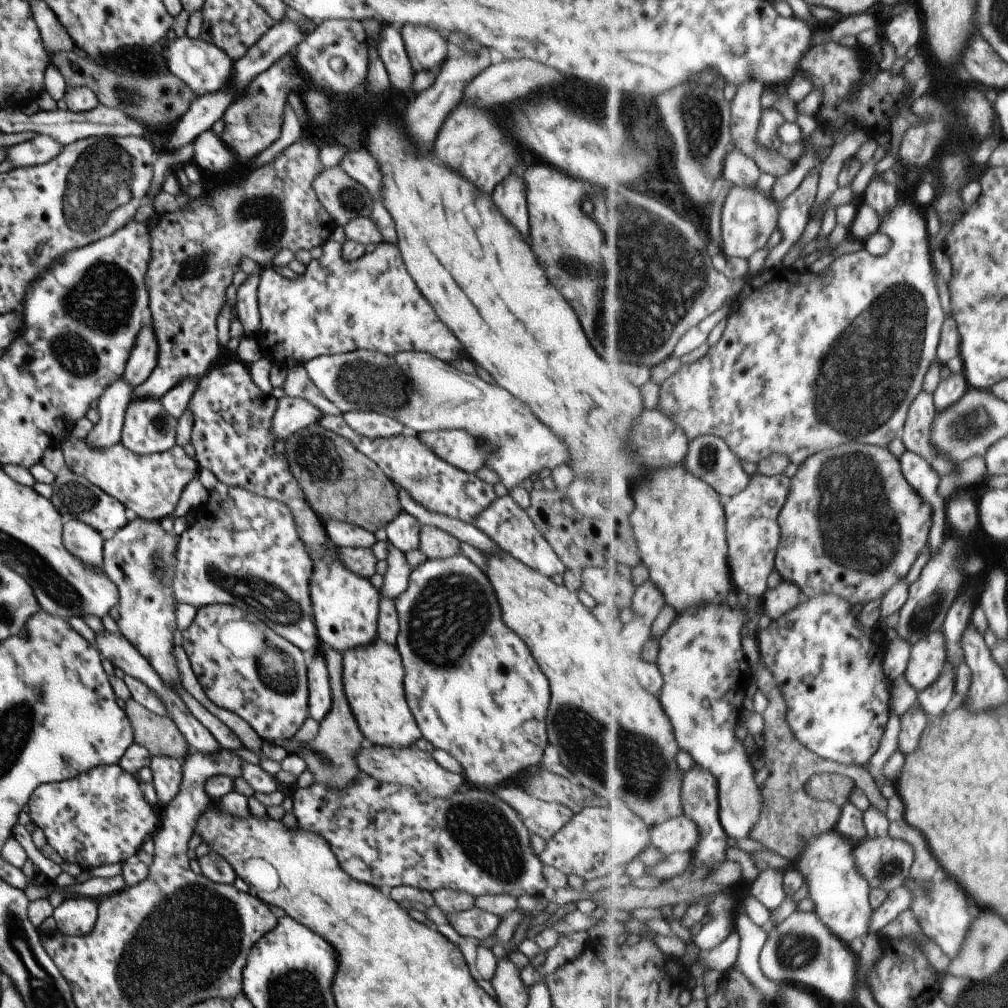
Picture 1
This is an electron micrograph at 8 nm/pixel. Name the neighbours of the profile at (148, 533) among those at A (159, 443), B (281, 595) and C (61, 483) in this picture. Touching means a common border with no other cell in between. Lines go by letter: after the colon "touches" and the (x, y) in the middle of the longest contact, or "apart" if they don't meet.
A: apart
B: touches (174, 571)
C: touches (118, 528)

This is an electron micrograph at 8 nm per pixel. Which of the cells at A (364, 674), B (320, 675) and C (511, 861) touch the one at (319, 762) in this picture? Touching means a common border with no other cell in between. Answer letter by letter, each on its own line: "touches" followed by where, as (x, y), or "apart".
A: touches (347, 701)
B: touches (328, 685)
C: touches (334, 786)

